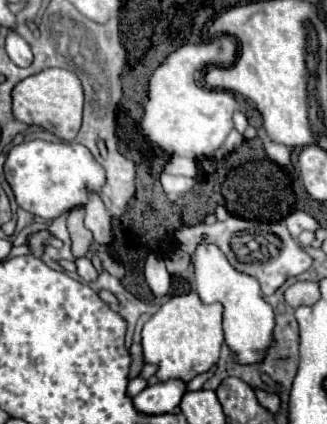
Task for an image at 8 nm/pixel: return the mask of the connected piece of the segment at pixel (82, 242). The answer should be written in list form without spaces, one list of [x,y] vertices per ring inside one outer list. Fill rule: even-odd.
[[[75,208],[67,216],[67,230],[69,230],[71,240],[73,240],[73,256],[75,258],[87,256],[89,254],[89,246],[93,244],[93,234],[85,228],[83,216],[85,216],[83,208]]]

